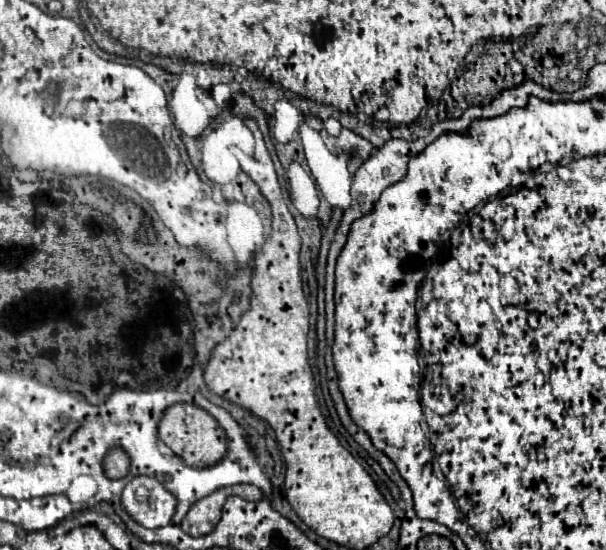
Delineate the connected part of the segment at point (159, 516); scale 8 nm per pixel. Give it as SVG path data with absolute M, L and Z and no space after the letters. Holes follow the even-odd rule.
M136 476L132 478L124 492L122 492L122 506L124 510L144 528L160 528L168 526L172 522L172 516L176 512L176 496L168 492L156 478L150 476ZM138 486L146 486L150 492L150 498L140 502L136 498Z

